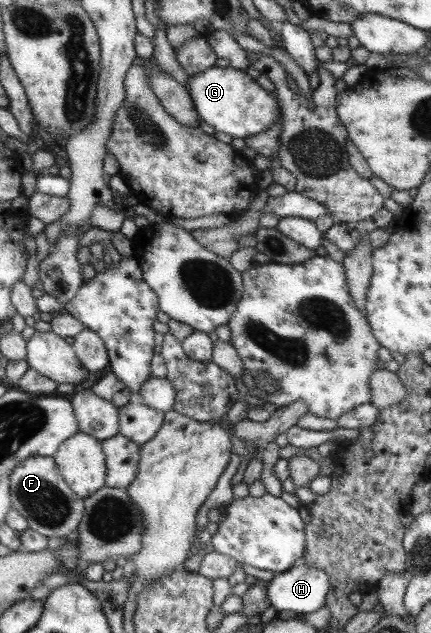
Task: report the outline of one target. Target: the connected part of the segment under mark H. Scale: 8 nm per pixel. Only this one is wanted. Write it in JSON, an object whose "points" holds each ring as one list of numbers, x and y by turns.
{"points":[[298,563,285,572,273,575,266,587,266,598,276,612,291,610,297,615,309,614,309,612,315,612,323,606,328,589,329,578,323,570,317,570,317,568]]}

